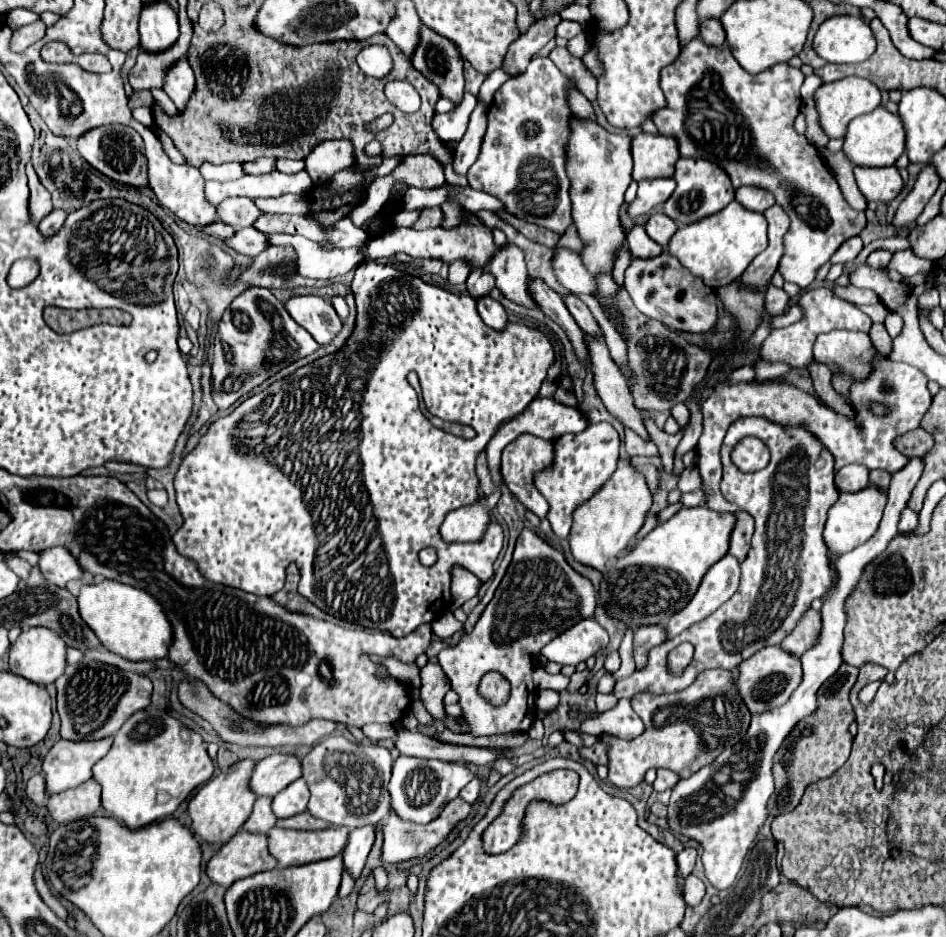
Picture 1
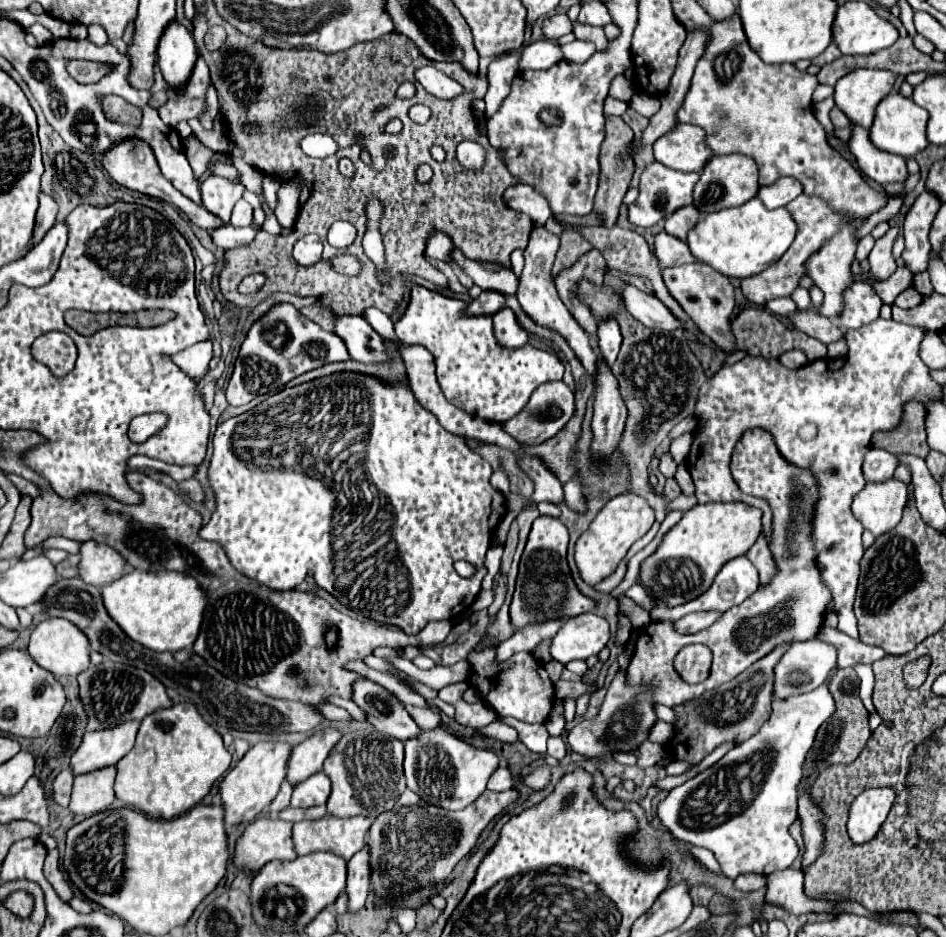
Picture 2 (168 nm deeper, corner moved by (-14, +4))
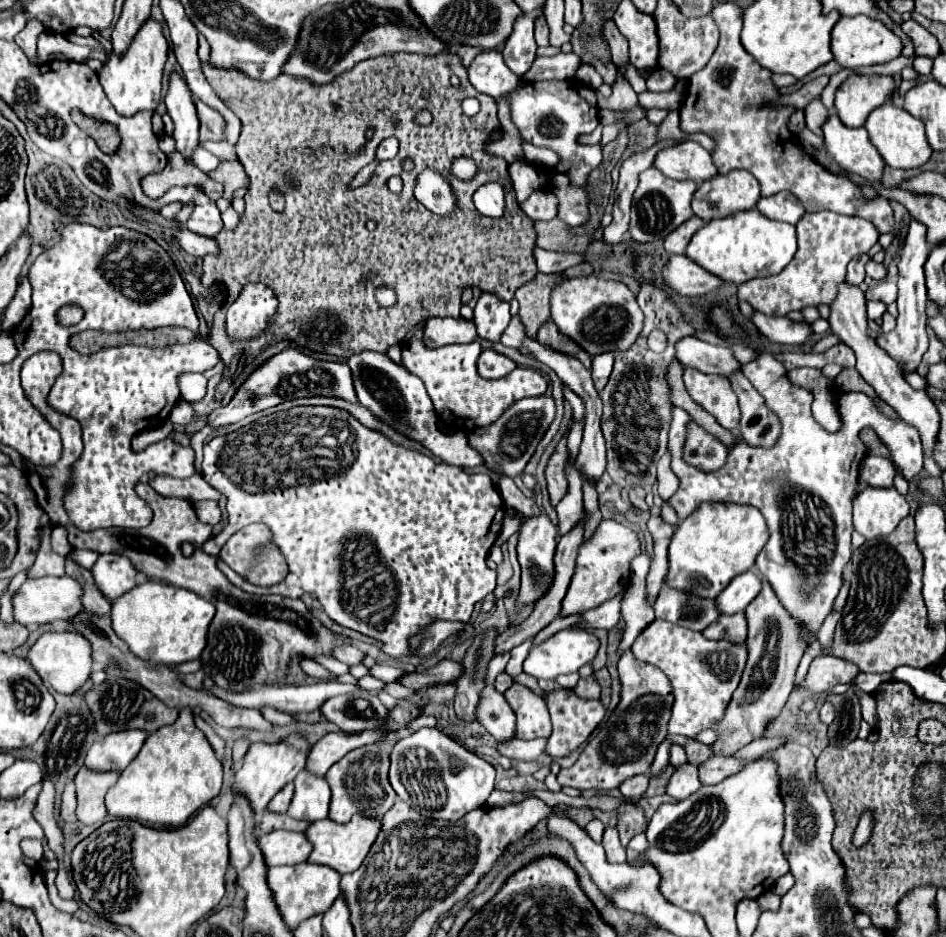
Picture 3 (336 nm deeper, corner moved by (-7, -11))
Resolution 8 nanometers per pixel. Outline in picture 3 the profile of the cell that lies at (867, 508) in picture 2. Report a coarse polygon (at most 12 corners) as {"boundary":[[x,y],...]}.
{"boundary":[[867,487],[853,525],[867,539],[889,535],[907,515],[895,487]]}

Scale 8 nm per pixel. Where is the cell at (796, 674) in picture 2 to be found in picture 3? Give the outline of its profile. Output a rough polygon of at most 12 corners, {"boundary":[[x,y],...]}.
{"boundary":[[815,657],[799,689],[823,693],[851,683],[859,667],[847,659]]}

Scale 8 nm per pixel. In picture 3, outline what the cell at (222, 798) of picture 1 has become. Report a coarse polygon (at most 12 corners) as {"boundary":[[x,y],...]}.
{"boundary":[[303,733],[253,743],[233,795],[255,813],[305,769]]}

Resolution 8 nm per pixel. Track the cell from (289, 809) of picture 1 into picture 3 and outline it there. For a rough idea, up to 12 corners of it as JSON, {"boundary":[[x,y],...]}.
{"boundary":[[301,771],[287,813],[313,823],[327,819],[325,777]]}

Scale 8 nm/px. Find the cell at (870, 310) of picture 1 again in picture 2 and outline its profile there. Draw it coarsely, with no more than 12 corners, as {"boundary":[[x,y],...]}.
{"boundary":[[910,286],[896,296],[900,308],[916,306],[922,296]]}

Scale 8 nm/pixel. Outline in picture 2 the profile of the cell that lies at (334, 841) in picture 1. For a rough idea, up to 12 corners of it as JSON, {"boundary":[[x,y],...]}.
{"boundary":[[324,816],[292,828],[298,856],[332,852],[350,860],[372,822]]}

